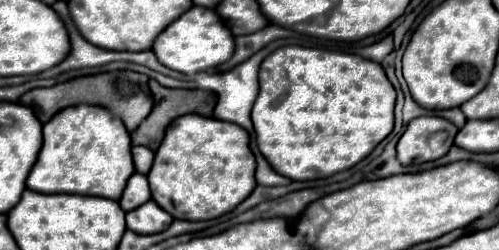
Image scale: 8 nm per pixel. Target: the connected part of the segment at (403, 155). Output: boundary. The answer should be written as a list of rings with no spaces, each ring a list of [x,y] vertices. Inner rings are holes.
[[[443,117],[413,119],[397,143],[397,159],[403,165],[419,165],[443,157],[457,135],[457,127]]]

